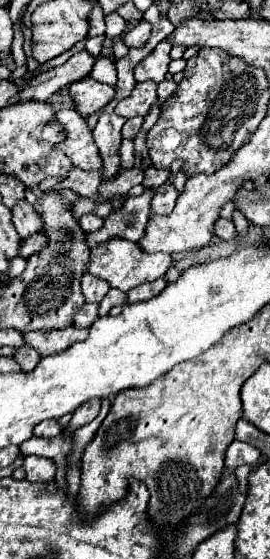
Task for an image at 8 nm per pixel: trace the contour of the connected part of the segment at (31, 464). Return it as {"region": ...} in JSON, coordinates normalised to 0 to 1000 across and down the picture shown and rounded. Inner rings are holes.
{"region":[[[96,814],[89,818],[89,839],[96,839],[96,857],[133,864],[133,860],[193,860],[207,835],[193,832],[193,825],[178,825],[170,818],[141,818],[141,814]]]}

